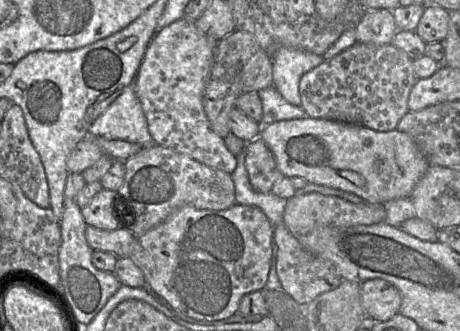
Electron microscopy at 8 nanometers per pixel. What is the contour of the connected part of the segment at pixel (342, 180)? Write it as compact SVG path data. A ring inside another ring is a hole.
M305 117L261 127L259 137L273 153L278 169L285 177L300 177L308 183L350 192L367 203L383 204L394 199L410 198L414 187L430 166L412 137L397 129L376 131L357 124Z

